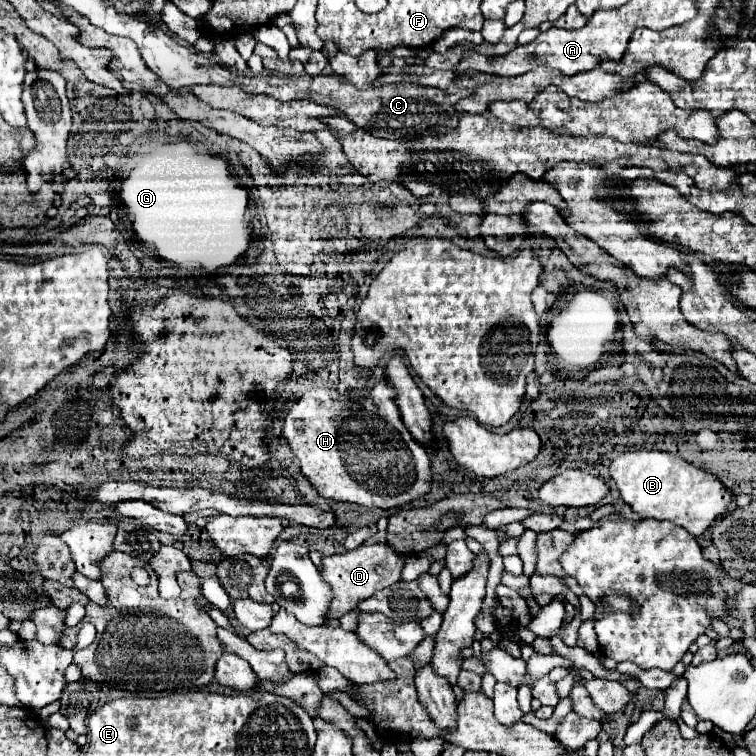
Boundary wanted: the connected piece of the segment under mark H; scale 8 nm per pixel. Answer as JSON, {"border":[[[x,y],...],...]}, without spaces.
{"border":[[[382,378],[366,396],[362,396],[362,390],[338,394],[338,390],[330,388],[310,388],[294,400],[286,414],[282,436],[298,456],[302,474],[316,486],[320,496],[340,502],[354,502],[366,508],[398,508],[430,490],[432,472],[428,454],[404,426],[398,406],[394,404],[394,396],[396,392],[390,380]]]}

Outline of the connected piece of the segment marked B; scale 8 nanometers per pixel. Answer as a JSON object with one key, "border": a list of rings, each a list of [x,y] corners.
{"border":[[[624,452],[612,460],[610,476],[616,482],[622,500],[630,504],[640,518],[672,520],[676,526],[686,528],[692,536],[702,536],[730,504],[730,492],[714,474],[708,474],[666,452]]]}

